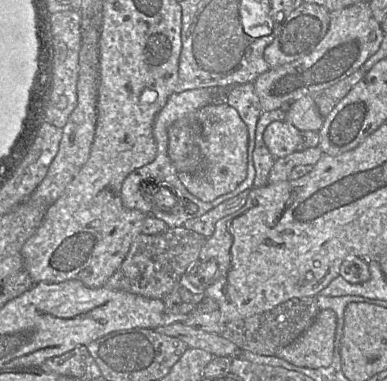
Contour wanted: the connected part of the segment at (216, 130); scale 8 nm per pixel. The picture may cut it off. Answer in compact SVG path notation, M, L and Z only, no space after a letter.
M226 103L209 104L200 108L198 119L202 124L200 150L202 169L195 173L178 172L178 177L187 190L204 202L233 191L247 176L248 128L238 111Z

